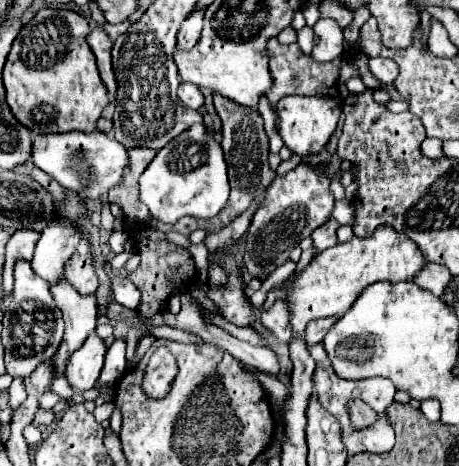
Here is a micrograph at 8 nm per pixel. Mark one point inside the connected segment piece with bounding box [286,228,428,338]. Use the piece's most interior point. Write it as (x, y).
(329, 285)

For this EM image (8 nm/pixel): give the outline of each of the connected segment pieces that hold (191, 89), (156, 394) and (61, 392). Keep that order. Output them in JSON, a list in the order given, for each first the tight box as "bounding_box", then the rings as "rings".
[{"bounding_box":[178,82,204,110],"rings":[[[182,82],[180,88],[178,88],[178,98],[188,106],[188,108],[194,108],[198,110],[202,104],[204,104],[204,96],[200,92],[200,88],[196,88],[196,84],[188,84],[188,82]]]},{"bounding_box":[144,346,176,400],"rings":[[[160,346],[154,350],[146,370],[144,370],[144,394],[148,398],[162,400],[168,394],[168,388],[172,388],[172,380],[176,378],[176,358],[168,348]]]},{"bounding_box":[52,378,74,400],"rings":[[[54,378],[52,380],[52,390],[58,394],[58,396],[62,396],[64,400],[68,400],[72,394],[74,394],[74,390],[72,390],[72,386],[68,384],[68,380],[66,378]]]}]

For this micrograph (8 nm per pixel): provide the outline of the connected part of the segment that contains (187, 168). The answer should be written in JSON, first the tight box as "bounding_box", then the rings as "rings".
{"bounding_box":[140,124,230,224],"rings":[[[202,124],[192,126],[158,150],[156,158],[140,176],[140,200],[148,206],[150,216],[170,224],[182,216],[214,218],[224,208],[228,194],[230,186],[222,148],[214,138],[206,138]]]}

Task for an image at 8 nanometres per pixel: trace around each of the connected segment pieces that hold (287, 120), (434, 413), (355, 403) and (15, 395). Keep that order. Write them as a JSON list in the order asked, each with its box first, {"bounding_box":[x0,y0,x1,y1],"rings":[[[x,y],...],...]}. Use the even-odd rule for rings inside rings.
[{"bounding_box":[278,96,342,156],"rings":[[[284,96],[278,102],[278,116],[280,116],[280,138],[284,144],[298,156],[312,156],[320,154],[330,136],[334,134],[338,120],[342,114],[342,104],[334,98],[324,96]]]},{"bounding_box":[420,399,440,422],"rings":[[[428,399],[422,401],[420,410],[431,422],[440,420],[440,404],[436,399]]]},{"bounding_box":[348,400,376,428],"rings":[[[352,400],[352,402],[348,402],[348,410],[350,410],[350,418],[352,418],[352,426],[354,428],[366,428],[368,424],[372,424],[374,420],[376,420],[376,414],[374,414],[374,410],[368,406],[368,404],[364,404],[362,400]]]},{"bounding_box":[9,377,27,414],"rings":[[[16,377],[13,379],[9,388],[9,400],[12,409],[12,414],[25,401],[27,397],[25,387],[23,385],[23,378]]]}]

